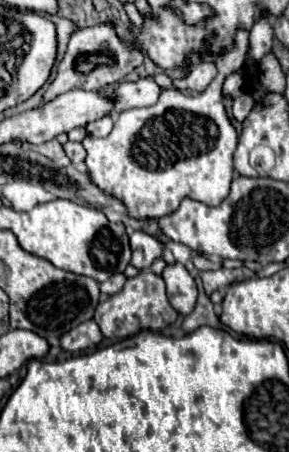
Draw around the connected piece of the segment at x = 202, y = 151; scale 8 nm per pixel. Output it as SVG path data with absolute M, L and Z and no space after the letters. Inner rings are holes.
M236 28L234 48L218 56L218 74L202 94L184 98L178 90L162 90L154 106L120 112L106 138L86 136L82 140L88 152L86 166L92 182L104 192L120 198L128 206L130 216L162 218L172 214L182 198L218 206L228 196L238 134L226 116L220 88L230 72L242 68L248 36L250 32L246 28Z

